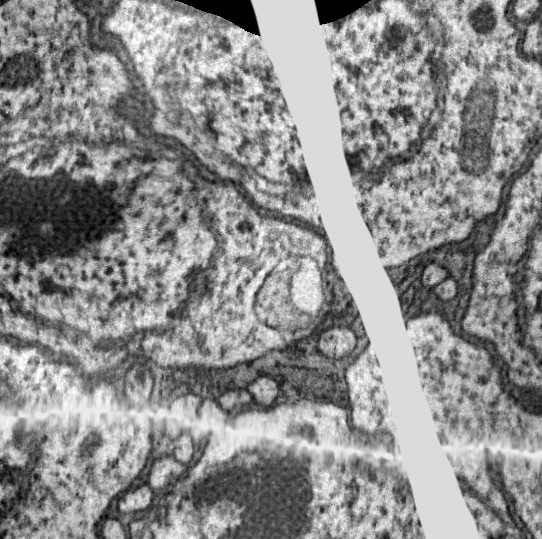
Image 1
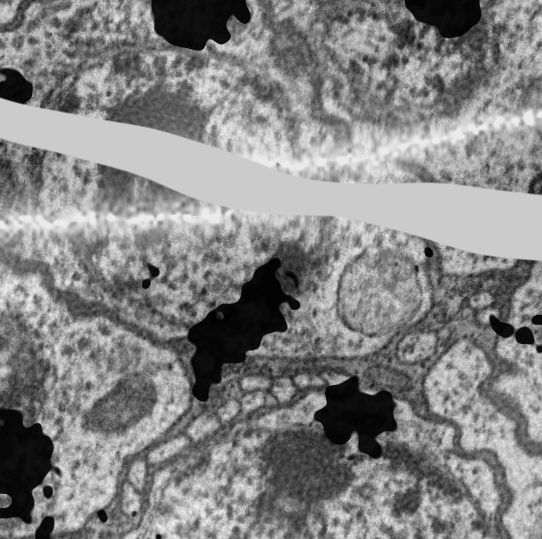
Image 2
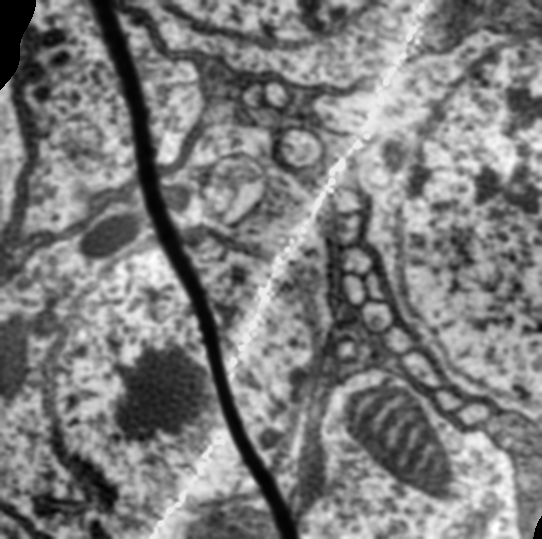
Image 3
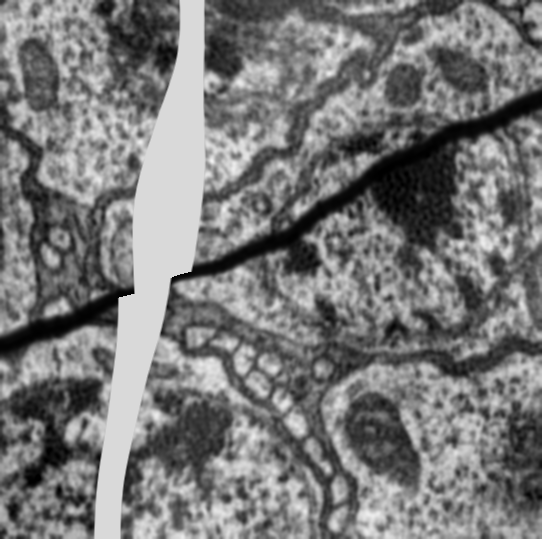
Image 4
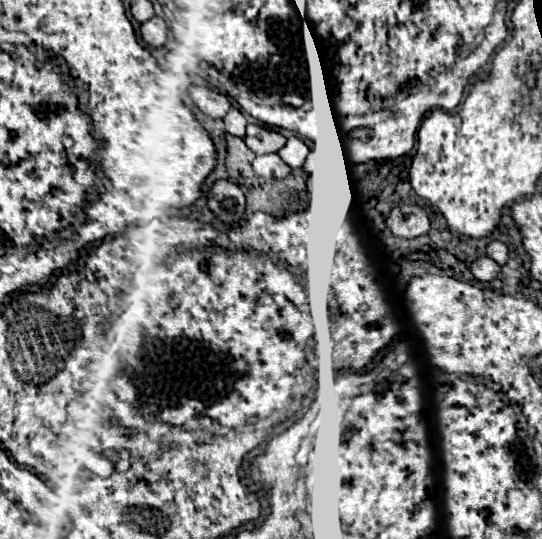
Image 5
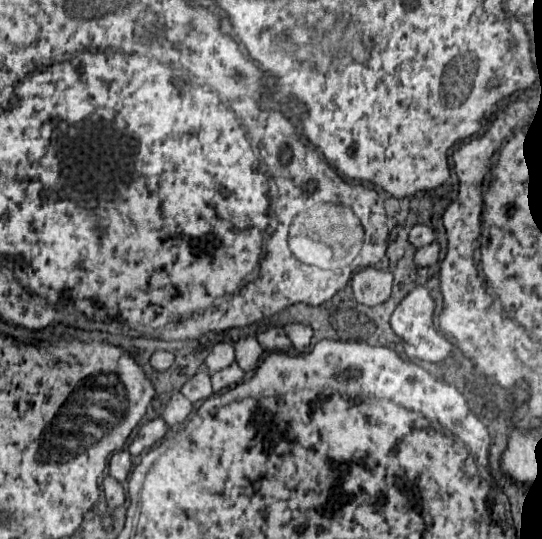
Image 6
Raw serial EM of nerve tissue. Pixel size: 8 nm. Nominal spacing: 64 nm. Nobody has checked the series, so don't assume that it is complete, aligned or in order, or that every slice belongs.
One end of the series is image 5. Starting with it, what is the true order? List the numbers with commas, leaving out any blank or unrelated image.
5, 1, 2, 4, 6, 3

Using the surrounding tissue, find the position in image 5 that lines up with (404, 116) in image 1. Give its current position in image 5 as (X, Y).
(478, 428)

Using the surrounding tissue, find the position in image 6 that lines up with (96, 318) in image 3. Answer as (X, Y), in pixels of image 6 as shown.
(161, 80)

